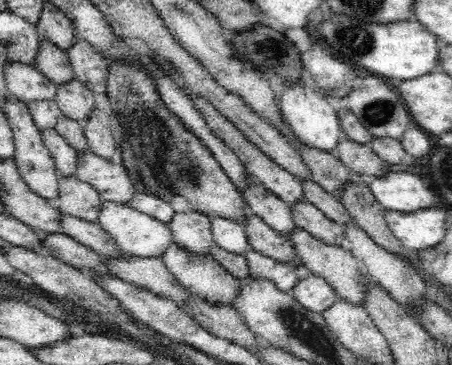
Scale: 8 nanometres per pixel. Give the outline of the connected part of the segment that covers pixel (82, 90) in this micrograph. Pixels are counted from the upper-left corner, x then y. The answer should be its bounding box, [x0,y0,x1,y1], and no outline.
[54,79,95,123]

